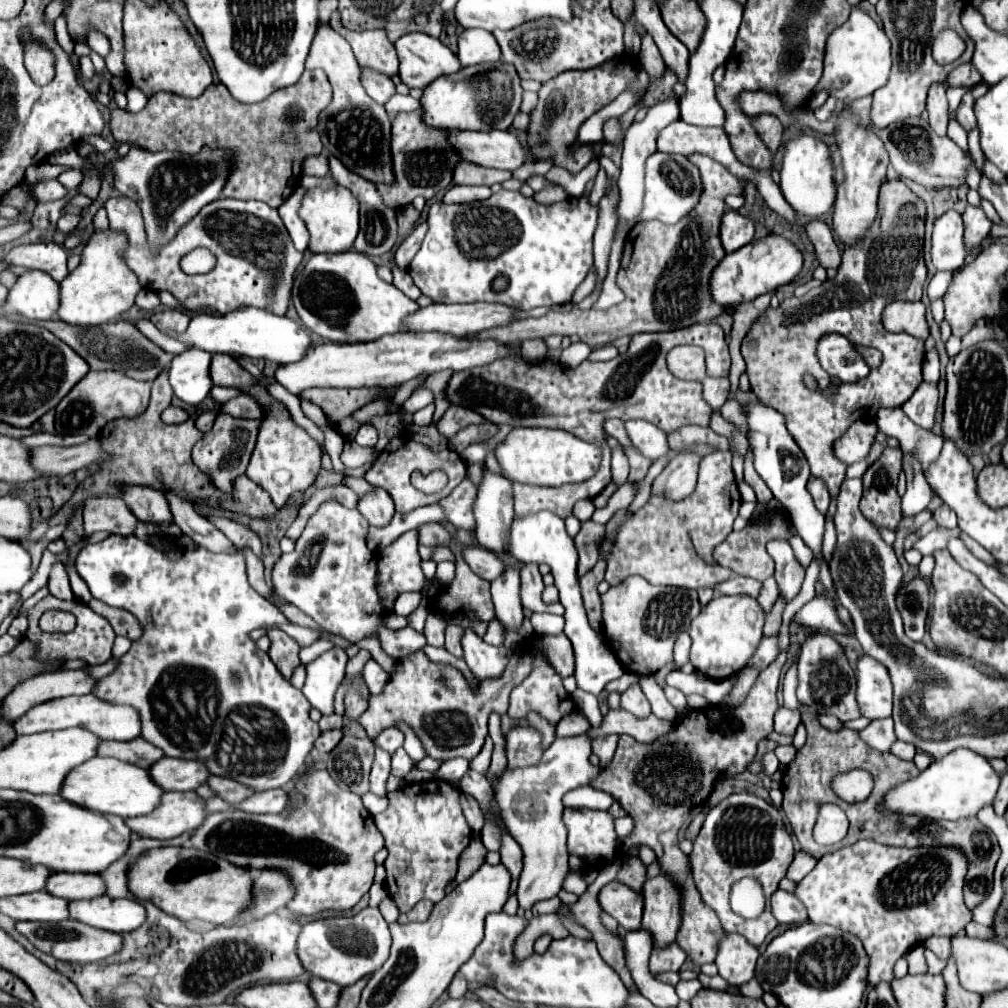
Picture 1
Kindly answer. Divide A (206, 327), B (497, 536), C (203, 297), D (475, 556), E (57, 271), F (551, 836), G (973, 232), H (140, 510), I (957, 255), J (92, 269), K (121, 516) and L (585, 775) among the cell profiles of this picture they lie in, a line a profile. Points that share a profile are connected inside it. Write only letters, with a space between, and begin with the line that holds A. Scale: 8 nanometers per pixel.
A
B
C
D
E
F L
G
H
I
J
K

